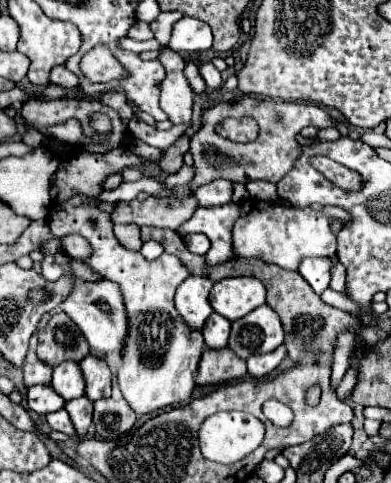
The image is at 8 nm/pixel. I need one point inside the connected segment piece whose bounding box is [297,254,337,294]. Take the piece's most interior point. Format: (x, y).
(317, 271)

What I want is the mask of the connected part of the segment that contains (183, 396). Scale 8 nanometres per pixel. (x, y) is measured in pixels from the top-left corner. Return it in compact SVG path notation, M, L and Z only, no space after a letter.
M75 196L67 202L53 204L49 216L51 232L57 238L79 234L93 246L93 256L85 260L95 272L103 274L121 286L125 308L129 314L129 336L123 350L123 366L119 368L119 388L127 404L137 414L149 414L167 406L177 406L191 398L195 388L195 372L205 350L203 336L189 330L173 306L177 286L189 276L187 268L173 254L161 254L155 262L147 262L141 252L131 252L113 236L109 214L101 212L97 204L87 202L85 196Z

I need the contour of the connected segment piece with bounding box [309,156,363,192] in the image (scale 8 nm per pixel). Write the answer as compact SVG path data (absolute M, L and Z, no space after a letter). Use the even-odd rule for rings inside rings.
M311 156L309 162L313 168L317 168L323 176L327 176L327 180L331 180L341 190L359 192L363 186L363 178L359 178L359 174L355 174L355 170L351 170L343 164L337 164L325 156Z

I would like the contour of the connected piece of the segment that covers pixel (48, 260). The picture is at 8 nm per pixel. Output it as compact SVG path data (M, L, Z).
M45 256L45 258L41 260L41 266L43 266L43 276L45 276L47 280L57 280L57 278L61 278L61 276L65 274L65 270L55 262L53 256Z

